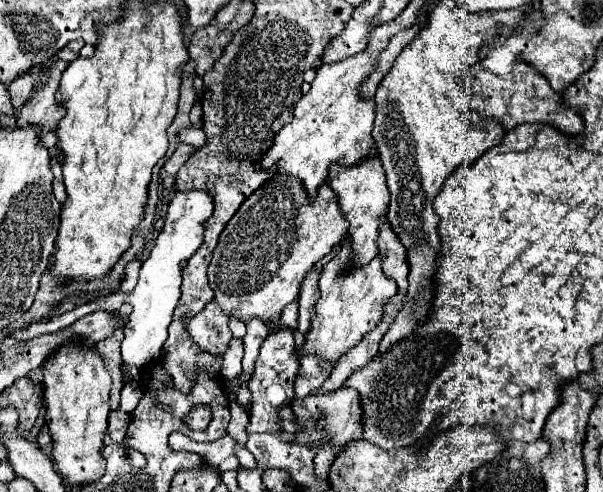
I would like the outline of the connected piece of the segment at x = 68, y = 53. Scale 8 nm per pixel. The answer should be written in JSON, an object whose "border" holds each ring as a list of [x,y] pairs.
{"border":[[[73,41],[61,53],[57,53],[57,57],[63,59],[63,61],[67,61],[67,63],[71,63],[71,61],[75,61],[79,57],[79,51],[81,51],[83,45],[85,45],[85,41]]]}

